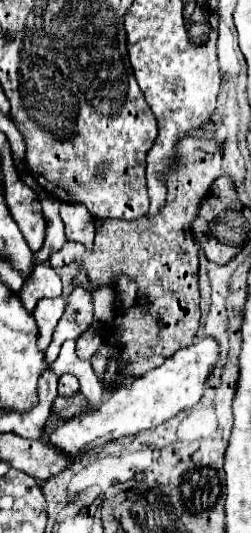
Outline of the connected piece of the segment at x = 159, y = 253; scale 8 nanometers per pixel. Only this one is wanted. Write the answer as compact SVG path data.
M183 137L175 147L175 159L177 159L175 167L167 169L167 173L161 175L163 183L167 187L167 203L165 203L165 207L161 207L161 211L155 217L145 215L145 217L131 219L131 221L97 219L95 221L95 243L93 243L91 251L85 251L83 245L79 245L79 243L67 241L49 259L51 267L61 267L61 265L69 265L73 261L83 261L89 279L99 283L99 285L113 283L115 277L121 271L137 281L139 295L147 295L149 301L151 301L149 313L155 311L155 317L159 315L165 321L163 327L157 327L157 321L155 321L155 333L153 333L153 339L151 339L153 367L161 365L165 359L171 357L171 353L179 351L181 347L189 347L197 337L197 329L199 329L199 285L197 285L199 259L197 259L197 241L195 241L195 235L193 235L193 221L199 215L199 207L201 207L203 199L211 193L213 181L219 175L223 175L223 169L221 169L223 167L223 147L221 147L221 143L217 143L213 139Z

